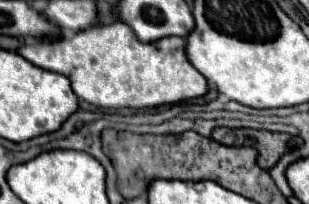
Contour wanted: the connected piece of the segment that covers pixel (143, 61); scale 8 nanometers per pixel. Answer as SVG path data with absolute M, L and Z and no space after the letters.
M119 21L75 33L71 39L25 45L19 49L19 55L41 69L69 77L77 97L95 107L149 109L197 99L209 91L207 79L187 59L185 45L185 37L167 37L155 43L143 43L135 37L131 27Z

